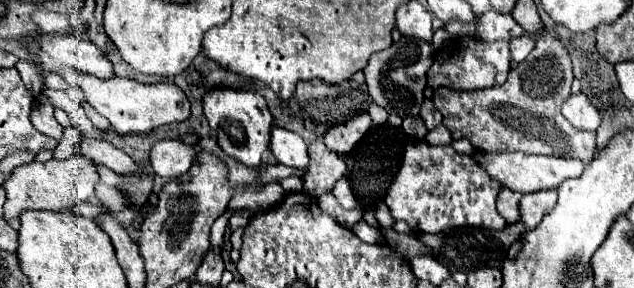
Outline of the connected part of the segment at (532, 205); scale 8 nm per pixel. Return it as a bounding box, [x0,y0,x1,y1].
[520,189,556,229]

